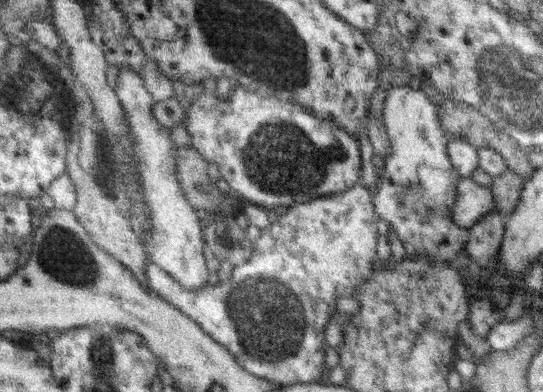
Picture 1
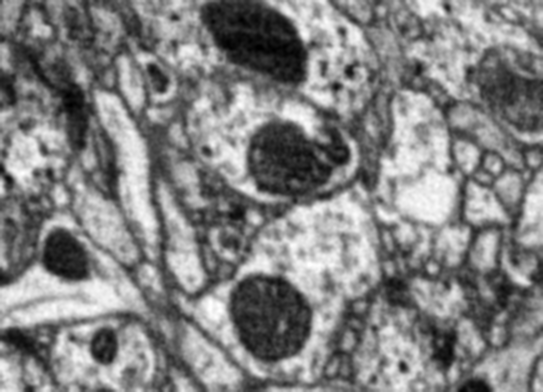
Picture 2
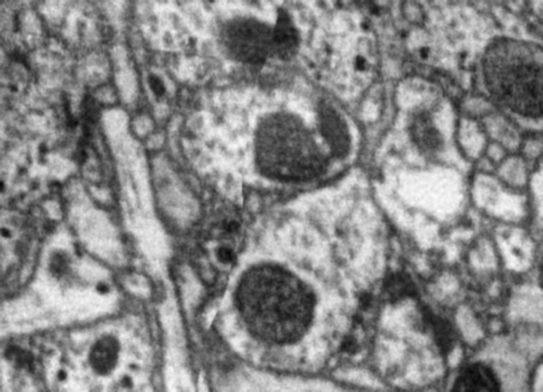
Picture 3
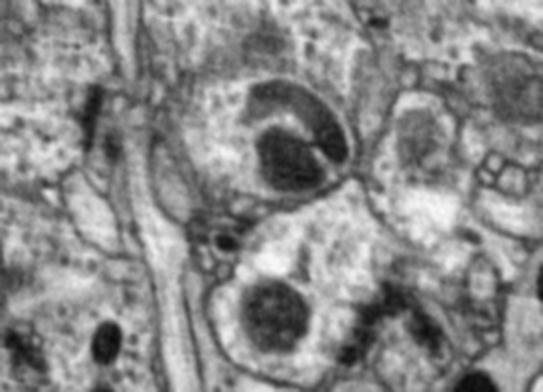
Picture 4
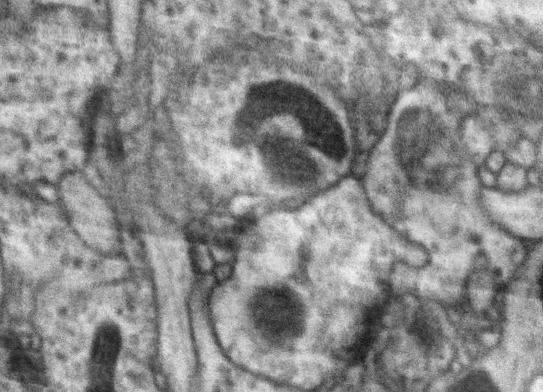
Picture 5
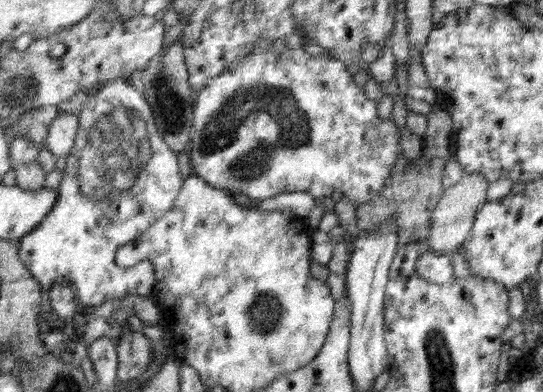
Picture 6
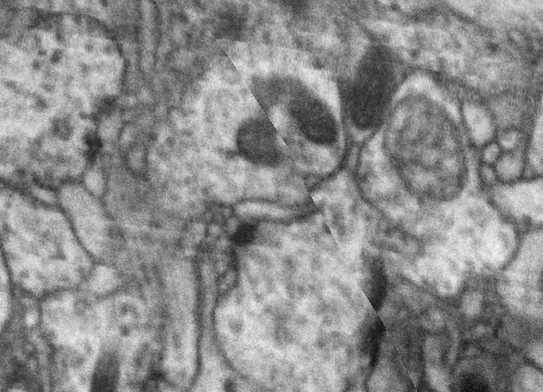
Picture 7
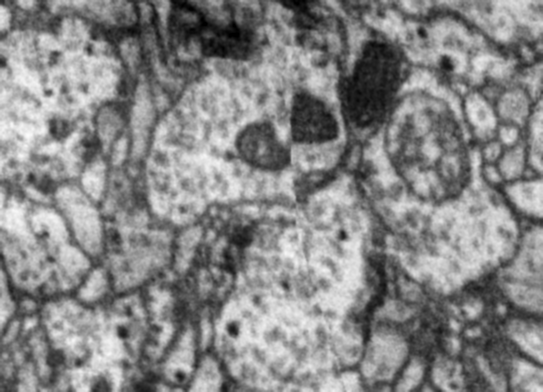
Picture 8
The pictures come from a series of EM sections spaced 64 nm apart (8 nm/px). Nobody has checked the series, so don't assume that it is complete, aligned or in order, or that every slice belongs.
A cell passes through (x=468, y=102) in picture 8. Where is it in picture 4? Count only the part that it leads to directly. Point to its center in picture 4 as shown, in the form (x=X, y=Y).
(x=475, y=146)

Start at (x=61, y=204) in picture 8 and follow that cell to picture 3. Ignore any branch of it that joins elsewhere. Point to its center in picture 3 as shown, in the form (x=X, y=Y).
(x=99, y=233)

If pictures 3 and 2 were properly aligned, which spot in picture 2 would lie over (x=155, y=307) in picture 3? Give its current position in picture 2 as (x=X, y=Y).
(x=157, y=296)

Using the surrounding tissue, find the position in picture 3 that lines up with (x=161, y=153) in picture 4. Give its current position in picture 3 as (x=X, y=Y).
(x=159, y=164)

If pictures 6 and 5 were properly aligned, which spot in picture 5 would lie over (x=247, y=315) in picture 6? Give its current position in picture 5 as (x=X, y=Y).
(x=295, y=315)

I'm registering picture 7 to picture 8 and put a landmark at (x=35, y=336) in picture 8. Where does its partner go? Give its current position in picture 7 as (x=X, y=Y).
(x=37, y=334)

